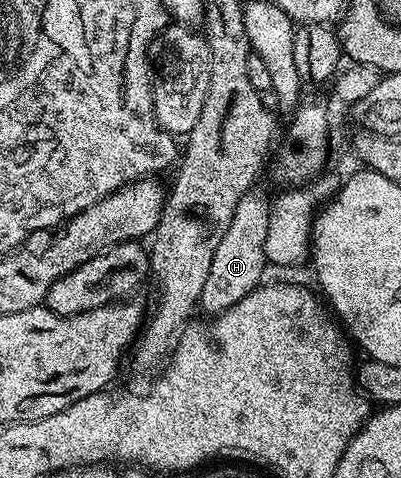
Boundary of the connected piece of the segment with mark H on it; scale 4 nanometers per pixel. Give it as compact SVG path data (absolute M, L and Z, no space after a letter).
M252 189L237 201L237 209L233 212L233 221L229 221L229 229L225 229L225 237L217 245L213 253L213 265L209 265L209 277L205 277L205 289L201 289L199 307L208 311L208 316L220 315L225 309L237 305L241 297L245 297L264 282L263 270L269 267L265 257L265 237L269 237L269 221L271 220L270 198Z

